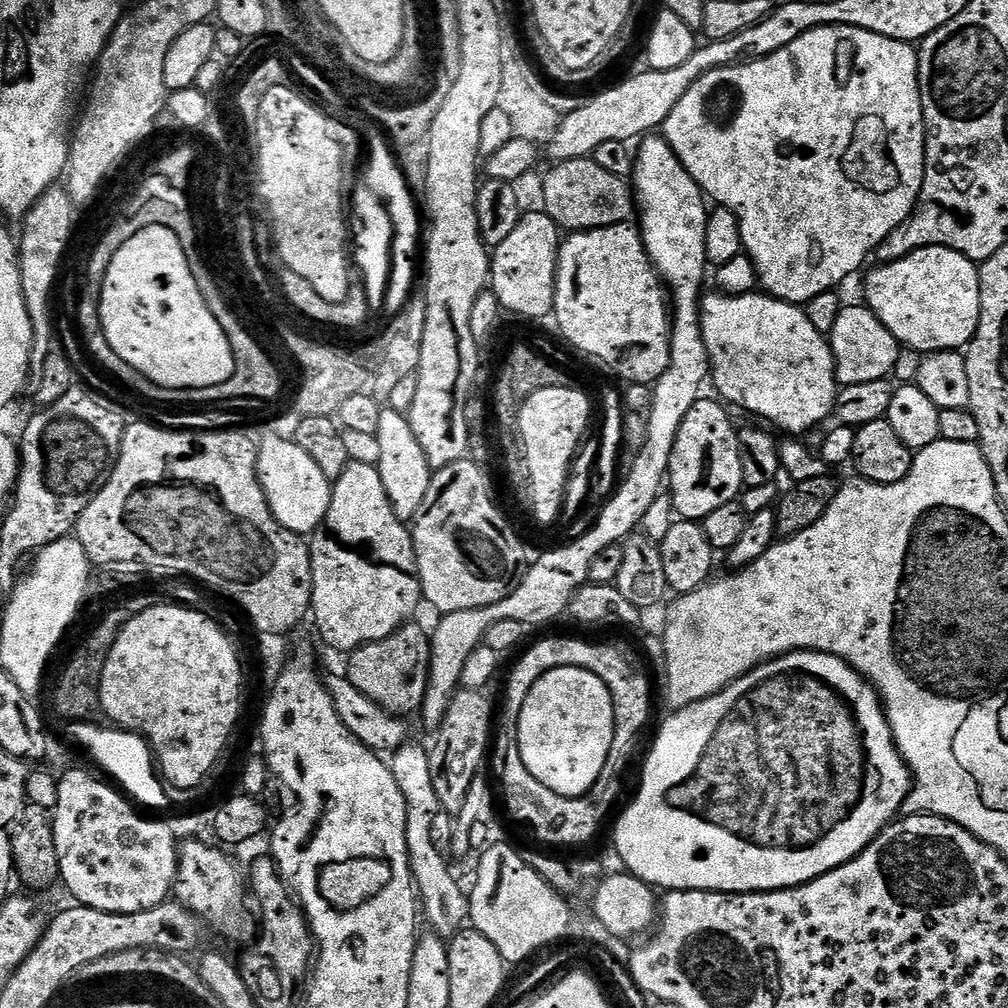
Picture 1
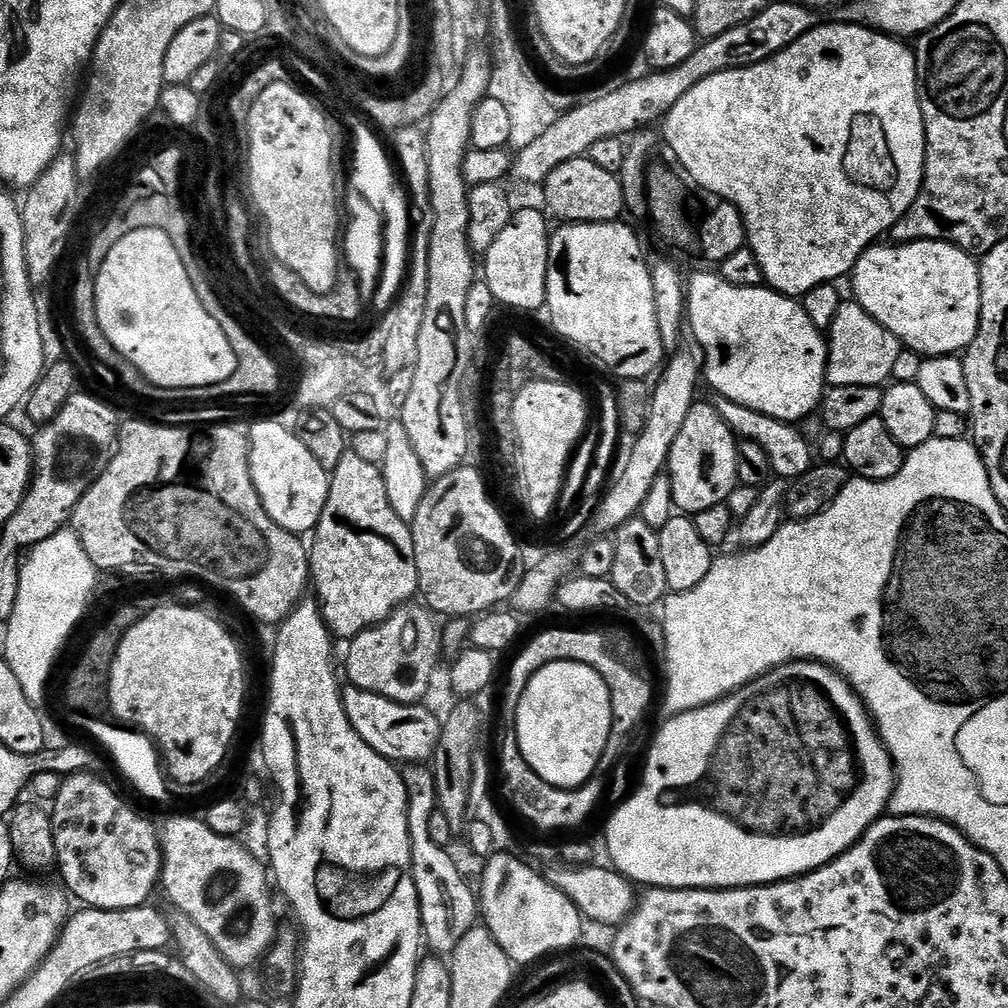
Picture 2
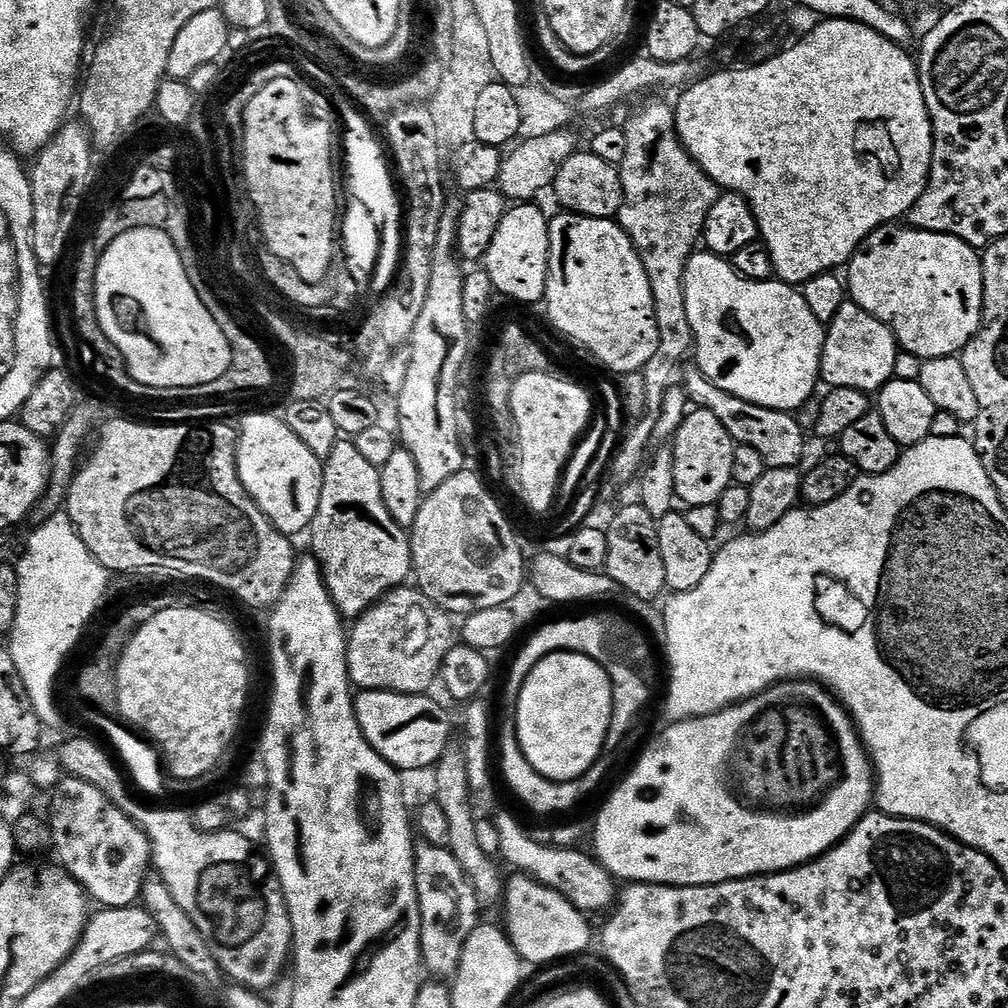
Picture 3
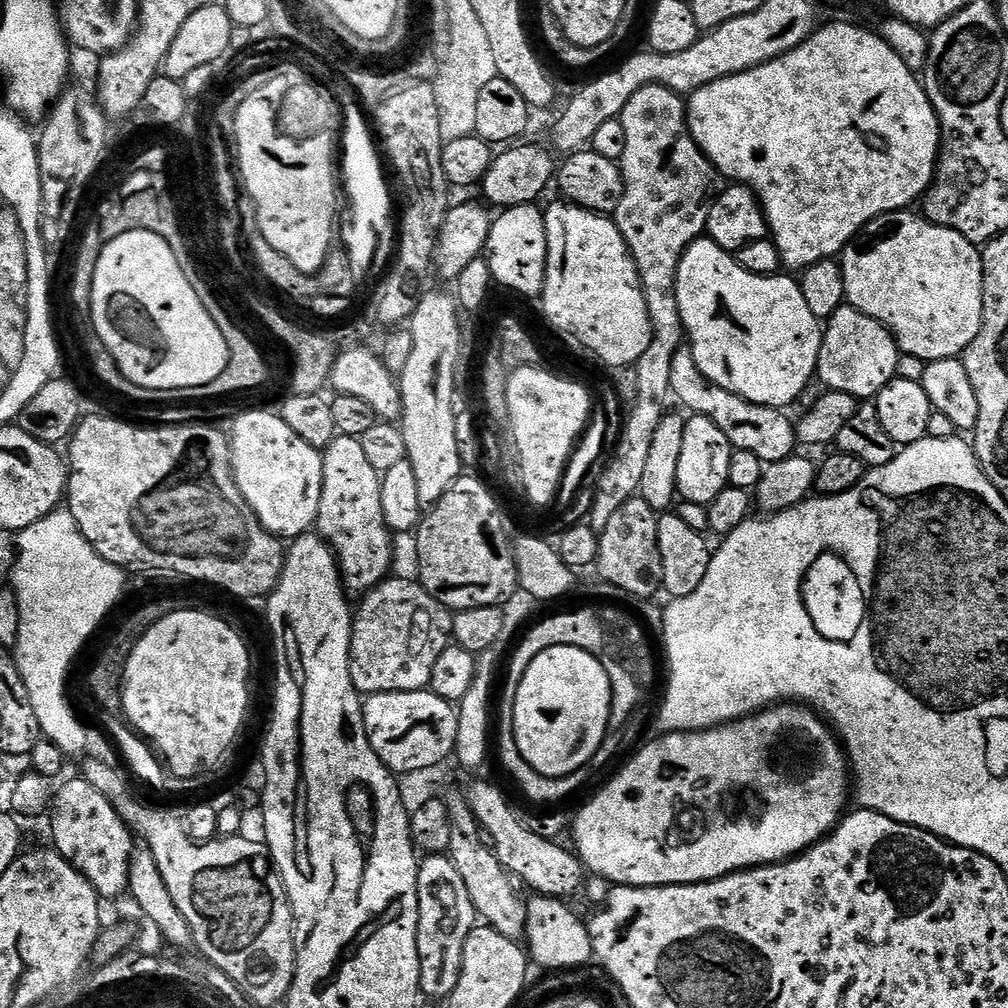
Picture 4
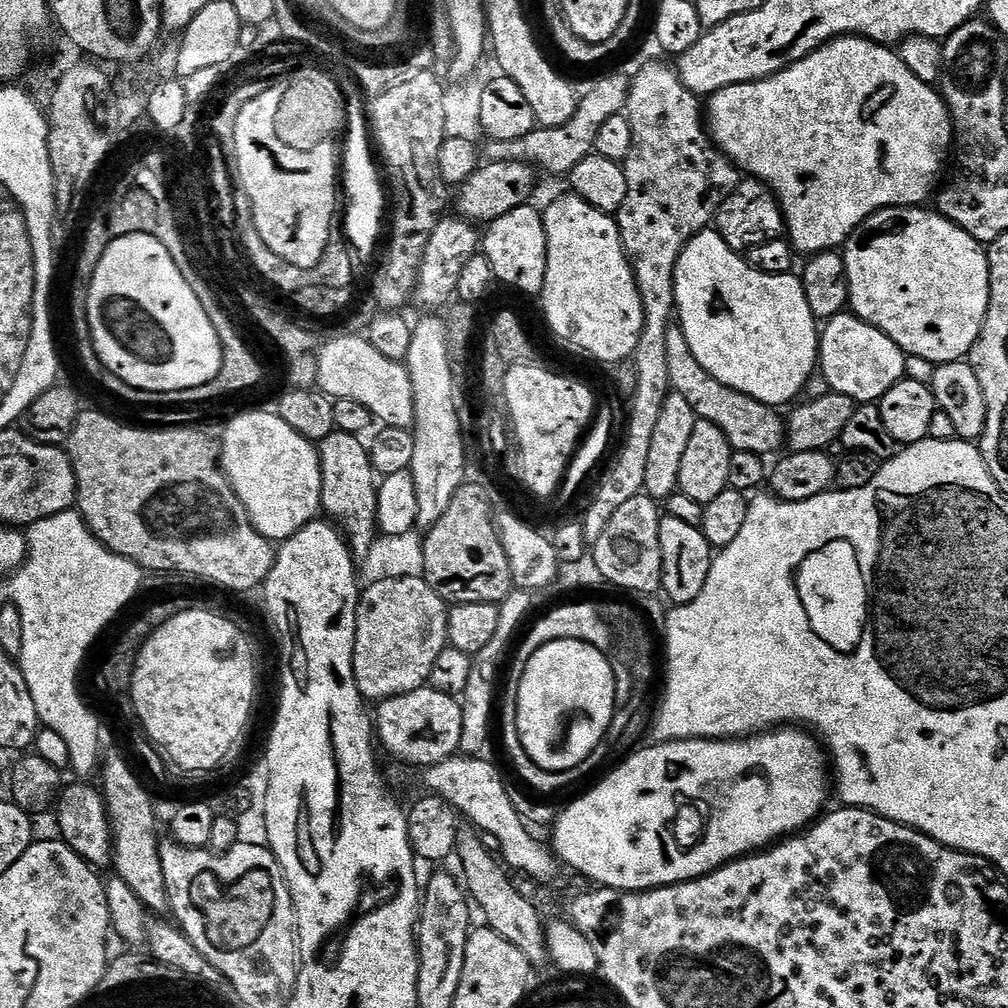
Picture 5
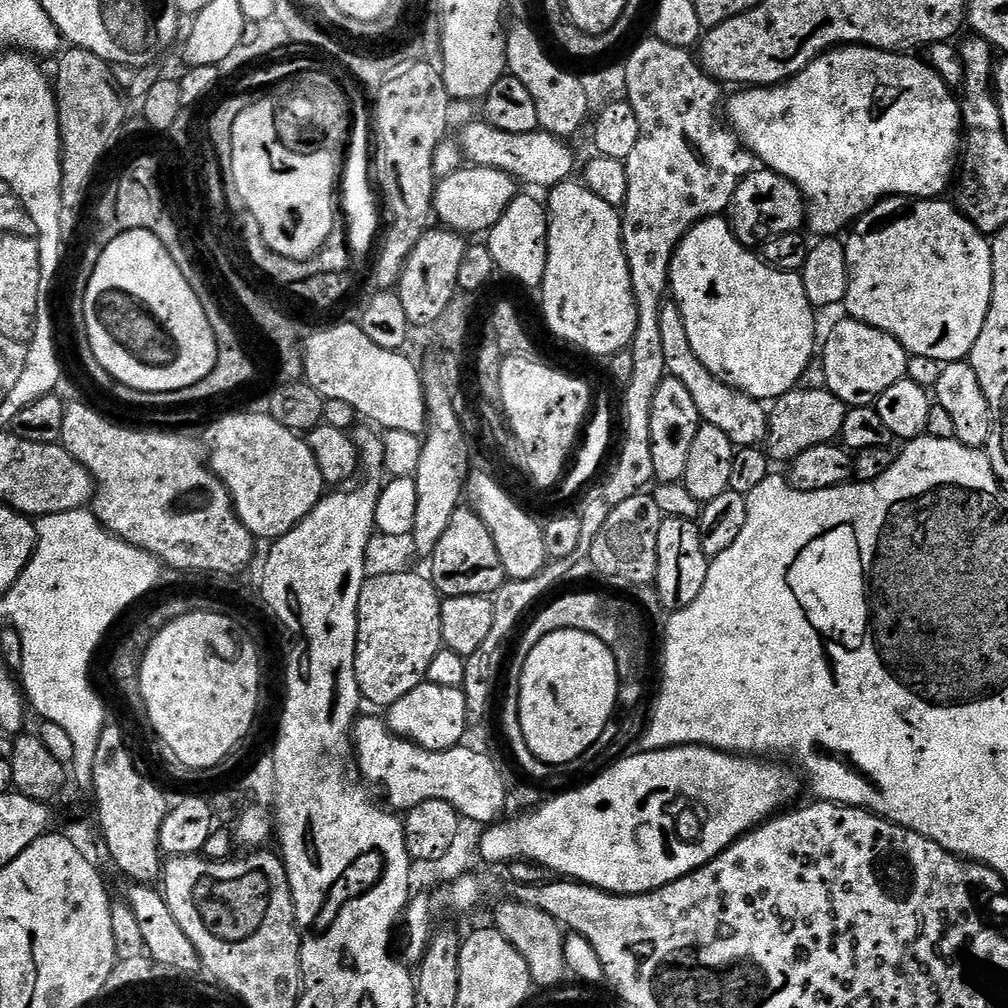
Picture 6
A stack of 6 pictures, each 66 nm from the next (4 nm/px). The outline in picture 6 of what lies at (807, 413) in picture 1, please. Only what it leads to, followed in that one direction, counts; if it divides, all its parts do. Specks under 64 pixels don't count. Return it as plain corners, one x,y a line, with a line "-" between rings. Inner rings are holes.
723,215
711,216
702,222
698,222
684,236
683,242
676,247
676,253
672,259
672,279
670,281
670,292
674,297
674,303
680,308
682,318
686,322
686,335
690,337
690,346
694,354
706,366
710,374
714,374
724,384
729,384
731,388
737,388
740,392
752,396
761,402
775,401
778,396
785,396
793,388
797,387
802,372
811,362
814,353
817,351
815,342
815,314
812,303
806,298
806,290
802,286
799,275
795,272
779,272
770,265
765,264
759,255
751,248
745,248
742,242
732,233
732,227

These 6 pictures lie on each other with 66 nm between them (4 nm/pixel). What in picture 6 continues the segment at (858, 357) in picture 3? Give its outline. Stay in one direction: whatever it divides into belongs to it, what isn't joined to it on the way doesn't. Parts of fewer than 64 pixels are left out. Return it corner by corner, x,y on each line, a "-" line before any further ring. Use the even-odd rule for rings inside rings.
847,318
835,327
834,334
822,348
827,389
849,406
872,406
894,382
908,374
908,351
890,334
860,320

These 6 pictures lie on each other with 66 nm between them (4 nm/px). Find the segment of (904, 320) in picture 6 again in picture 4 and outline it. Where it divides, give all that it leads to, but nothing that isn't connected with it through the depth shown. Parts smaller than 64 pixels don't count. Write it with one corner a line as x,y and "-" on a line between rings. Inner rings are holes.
901,210
898,212
887,212
878,218
874,218
858,235
852,239
843,250
842,259
839,261
840,269
844,272
846,282
846,300
853,308
857,308
862,314
874,318
878,323
884,325
892,333
896,340
896,346
905,356
929,360
955,360
974,342
978,330
984,321
984,257
981,249
972,244
962,234
950,230
946,226
932,224
923,215
915,216
912,210

